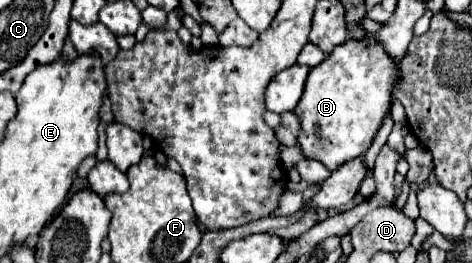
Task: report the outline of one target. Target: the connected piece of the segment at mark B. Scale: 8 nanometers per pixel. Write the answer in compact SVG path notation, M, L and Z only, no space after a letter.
M374 34L336 46L326 60L310 70L304 98L294 110L302 124L298 144L304 156L322 162L328 170L362 156L390 114L392 88L396 88L398 80L396 60L380 48Z

